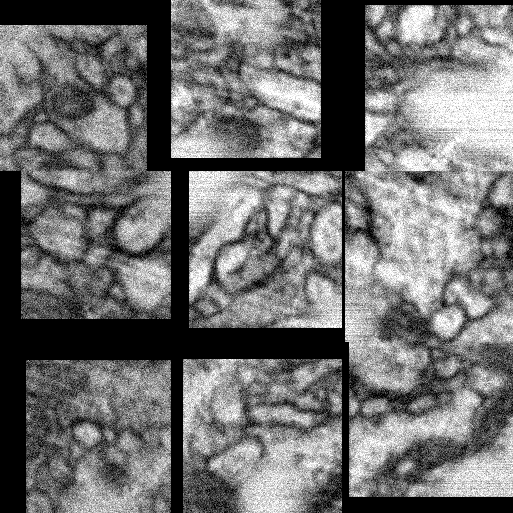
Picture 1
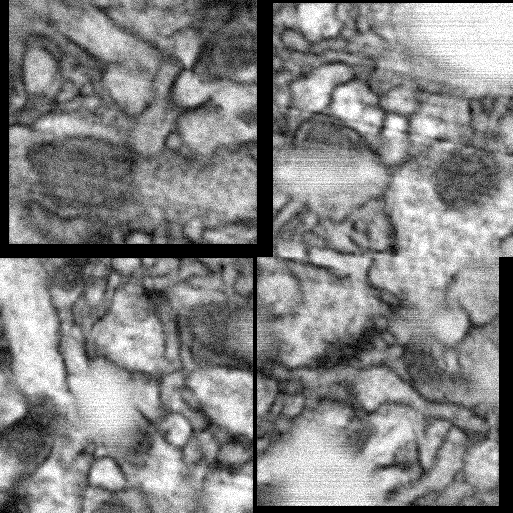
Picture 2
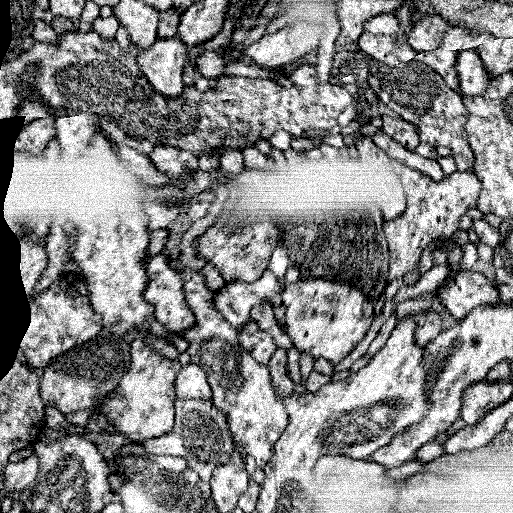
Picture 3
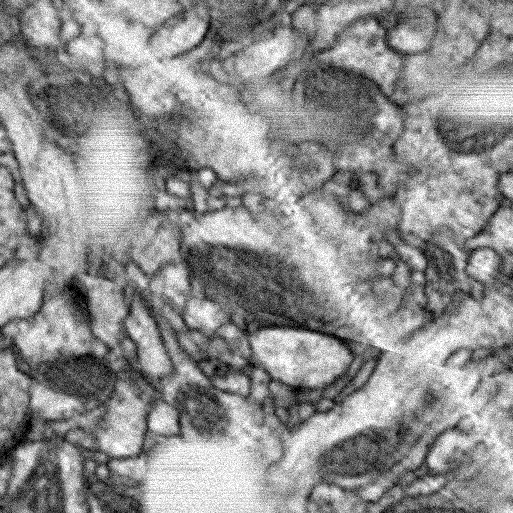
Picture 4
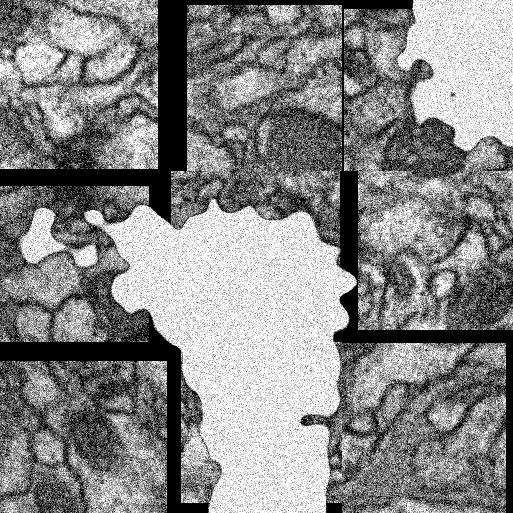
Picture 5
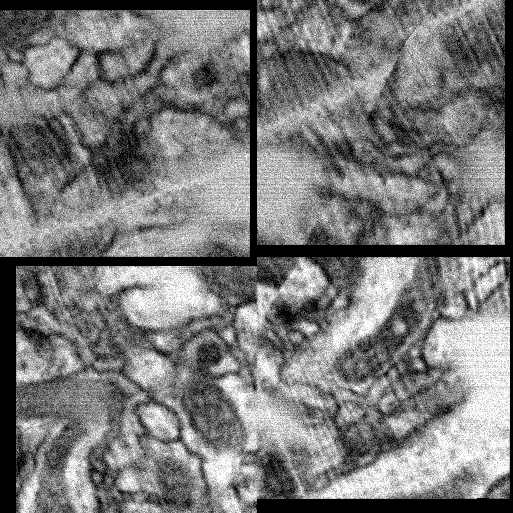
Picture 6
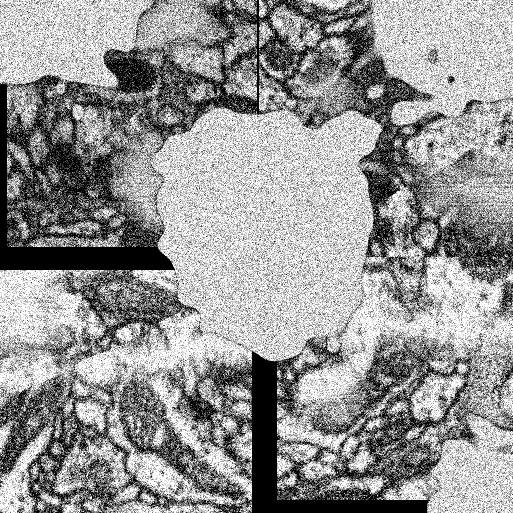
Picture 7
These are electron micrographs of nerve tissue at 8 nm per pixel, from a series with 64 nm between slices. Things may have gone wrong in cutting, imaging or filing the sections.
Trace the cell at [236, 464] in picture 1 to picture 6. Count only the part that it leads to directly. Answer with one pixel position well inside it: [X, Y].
[396, 193]

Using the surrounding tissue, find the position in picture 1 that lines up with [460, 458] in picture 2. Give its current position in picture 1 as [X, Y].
[308, 225]

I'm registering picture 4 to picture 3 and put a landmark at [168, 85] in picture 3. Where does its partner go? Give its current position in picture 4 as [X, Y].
[158, 102]

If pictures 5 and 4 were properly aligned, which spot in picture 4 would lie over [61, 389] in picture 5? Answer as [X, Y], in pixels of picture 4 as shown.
[175, 367]

